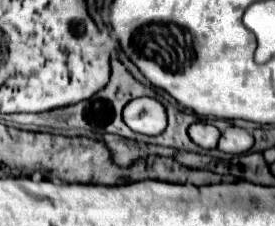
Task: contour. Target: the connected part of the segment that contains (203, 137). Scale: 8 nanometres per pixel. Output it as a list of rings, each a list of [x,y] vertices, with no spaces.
[[[199,121],[199,123],[193,123],[189,127],[189,137],[203,149],[215,149],[217,147],[217,141],[219,141],[219,129],[211,123],[205,123],[205,121]]]

